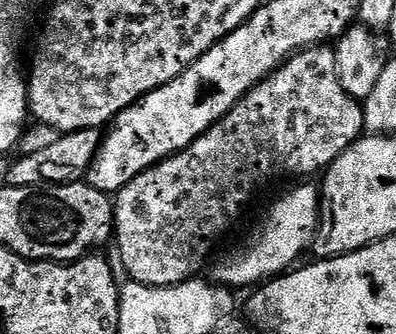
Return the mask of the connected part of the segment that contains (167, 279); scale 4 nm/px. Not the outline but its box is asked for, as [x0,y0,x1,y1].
[113,46,364,288]

